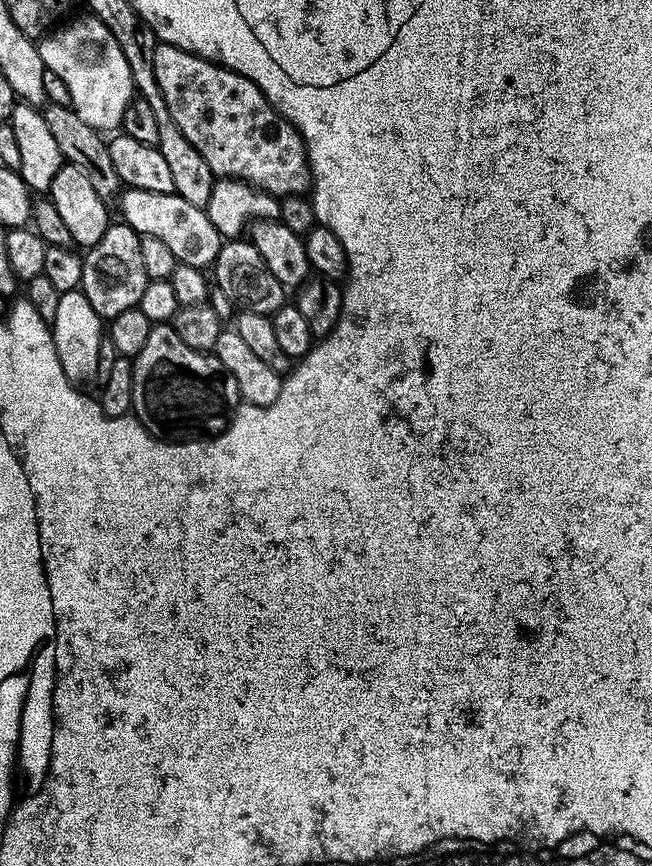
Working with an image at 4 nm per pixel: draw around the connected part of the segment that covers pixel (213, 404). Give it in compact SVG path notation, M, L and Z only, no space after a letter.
M171 323L150 330L146 346L132 360L134 398L132 412L157 440L183 442L217 436L228 427L240 407L238 382L215 354L186 346Z

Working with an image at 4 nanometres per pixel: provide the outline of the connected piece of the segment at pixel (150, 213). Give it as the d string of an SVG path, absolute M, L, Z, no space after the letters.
M125 187L119 195L119 210L124 215L121 216L123 223L130 225L141 236L159 238L174 253L174 258L179 263L194 266L201 270L207 269L207 264L208 267L215 265L220 253L222 237L218 234L218 230L214 230L214 222L210 222L207 211L198 206L190 206L190 202L186 202L186 198L177 196L173 191L155 192L154 190L138 190L137 188Z

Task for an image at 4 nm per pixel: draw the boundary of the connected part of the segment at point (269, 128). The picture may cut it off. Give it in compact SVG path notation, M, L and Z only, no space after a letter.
M163 42L157 43L154 50L154 78L158 78L158 90L162 90L162 98L166 98L170 118L174 118L178 130L186 134L190 146L206 158L206 166L210 166L213 176L245 180L259 192L277 198L304 196L311 189L312 171L308 165L308 147L304 145L304 137L285 116L276 111L254 82L212 60Z

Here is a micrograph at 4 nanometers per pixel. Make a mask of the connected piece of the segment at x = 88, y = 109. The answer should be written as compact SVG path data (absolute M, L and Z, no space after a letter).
M84 14L81 20L67 24L57 27L39 41L44 67L66 82L66 90L70 90L72 99L70 107L86 126L96 128L102 134L111 133L120 128L122 114L126 114L126 106L134 99L130 66L126 66L122 46L114 42L114 34L110 34L94 15Z

